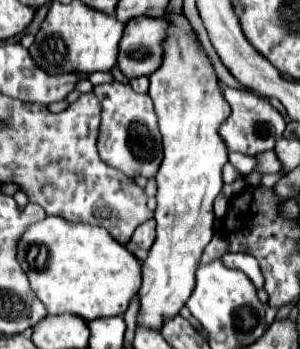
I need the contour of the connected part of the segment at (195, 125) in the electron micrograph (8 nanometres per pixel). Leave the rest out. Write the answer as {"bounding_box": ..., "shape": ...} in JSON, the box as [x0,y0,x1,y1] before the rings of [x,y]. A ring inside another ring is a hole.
{"bounding_box":[136,20,230,330],"shape":[[[168,20],[162,50],[162,64],[150,74],[148,92],[154,100],[164,138],[164,160],[156,176],[158,208],[154,218],[158,226],[156,242],[144,260],[142,286],[138,292],[140,310],[136,316],[138,326],[142,324],[152,330],[160,330],[170,318],[178,316],[190,298],[202,250],[214,236],[212,202],[224,186],[222,166],[228,162],[228,150],[218,130],[230,116],[230,106],[222,98],[222,88],[210,56],[196,38],[194,30],[188,34]]]}

